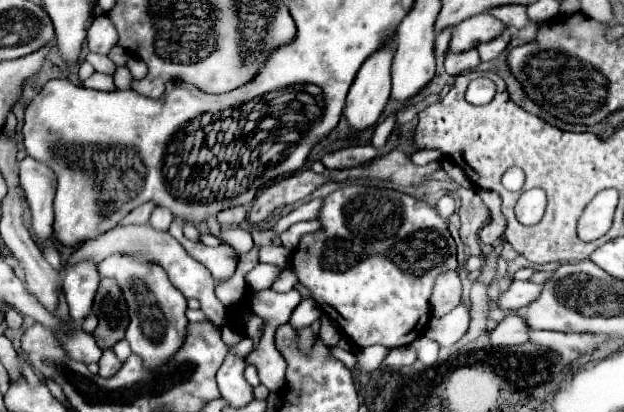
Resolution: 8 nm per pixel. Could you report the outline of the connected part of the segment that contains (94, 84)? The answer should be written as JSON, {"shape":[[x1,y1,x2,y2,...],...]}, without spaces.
{"shape":[[95,72,91,78,87,78,83,82,87,88,93,88,93,90,115,90,115,84,113,84,113,76,109,74,99,74]]}

